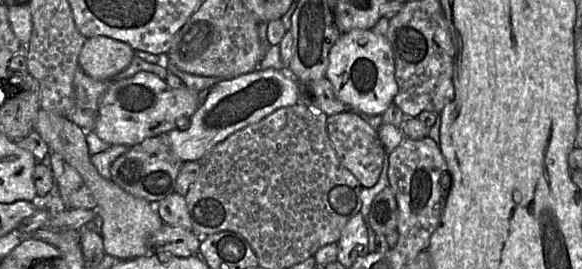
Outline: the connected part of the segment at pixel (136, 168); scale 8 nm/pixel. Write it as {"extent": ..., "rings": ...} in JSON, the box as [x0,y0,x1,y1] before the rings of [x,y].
{"extent":[111,133,184,203],"rings":[[[167,133],[147,138],[142,143],[129,147],[128,151],[119,156],[111,165],[111,180],[127,193],[151,203],[158,203],[176,192],[176,180],[184,161],[180,160],[172,150]]]}

